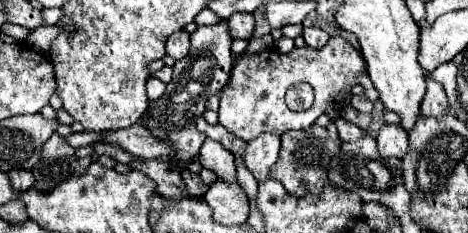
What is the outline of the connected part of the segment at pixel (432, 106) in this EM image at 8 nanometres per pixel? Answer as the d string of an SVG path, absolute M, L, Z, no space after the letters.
M426 73L426 95L422 99L420 113L426 117L428 115L442 115L442 113L446 113L446 109L448 109L448 99L446 99L442 85Z

